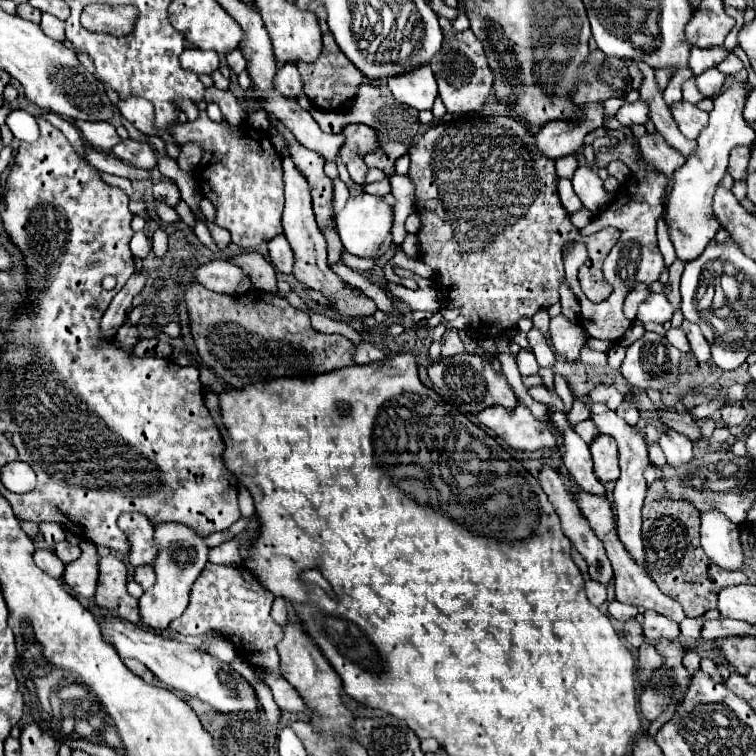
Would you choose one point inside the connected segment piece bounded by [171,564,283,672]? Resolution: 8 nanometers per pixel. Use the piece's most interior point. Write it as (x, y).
(227, 599)

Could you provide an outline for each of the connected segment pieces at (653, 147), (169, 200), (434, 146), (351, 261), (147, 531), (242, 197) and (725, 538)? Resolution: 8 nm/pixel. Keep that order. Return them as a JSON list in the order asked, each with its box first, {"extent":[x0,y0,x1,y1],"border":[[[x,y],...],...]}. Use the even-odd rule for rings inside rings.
[{"extent":[639,132,685,192],"border":[[[659,132],[643,134],[639,138],[639,150],[641,150],[641,156],[645,162],[653,164],[661,174],[665,174],[669,178],[669,186],[667,186],[667,192],[669,192],[673,172],[685,162],[683,154],[679,150],[675,150],[673,146],[669,146]]]},{"extent":[153,180,181,208],"border":[[[161,180],[161,186],[155,184],[153,190],[155,190],[155,198],[157,198],[159,202],[165,202],[165,204],[171,206],[171,208],[175,208],[175,206],[181,202],[181,192],[179,192],[177,184],[173,184],[173,182],[169,182],[169,180]]]},{"extent":[405,114,581,336],"border":[[[467,114],[467,116],[457,116],[451,118],[447,122],[441,122],[439,126],[429,128],[423,136],[417,138],[417,142],[413,144],[413,148],[409,150],[411,156],[411,168],[409,168],[409,176],[413,178],[415,184],[415,204],[417,204],[417,212],[411,212],[405,228],[407,232],[417,232],[419,238],[419,250],[421,250],[421,258],[423,262],[437,274],[437,282],[439,282],[439,290],[443,300],[451,300],[455,306],[459,306],[461,314],[471,316],[471,324],[469,328],[473,330],[473,334],[483,334],[483,336],[497,336],[503,330],[511,330],[517,326],[517,320],[521,316],[533,316],[537,310],[541,310],[543,306],[549,308],[549,316],[557,316],[561,314],[561,306],[555,304],[559,302],[559,286],[565,280],[565,272],[563,272],[563,258],[561,258],[561,248],[565,242],[581,242],[581,234],[579,230],[571,224],[569,220],[569,212],[567,212],[567,222],[561,222],[561,200],[557,194],[557,174],[555,174],[555,160],[543,156],[537,146],[535,146],[535,138],[533,132],[517,122],[515,118],[509,116],[481,116],[481,114]]]},{"extent":[341,251,375,273],"border":[[[345,251],[341,253],[341,262],[359,273],[369,270],[375,265],[375,261],[373,259],[358,258]]]},{"extent":[119,512,157,566],"border":[[[125,512],[119,516],[119,528],[127,534],[131,542],[131,554],[129,562],[137,566],[153,566],[157,558],[157,544],[153,540],[155,528],[153,524],[139,512]]]},{"extent":[169,112,285,250],"border":[[[201,112],[193,122],[175,122],[169,126],[169,132],[179,146],[187,142],[201,144],[203,156],[199,166],[193,168],[193,178],[203,196],[215,206],[215,224],[229,230],[233,244],[249,250],[283,232],[281,210],[285,198],[281,156],[267,132],[255,130],[247,122],[241,122],[239,126],[231,126],[225,118],[223,122],[213,122],[207,112]]]},{"extent":[701,508,741,570],"border":[[[715,508],[701,512],[701,546],[717,566],[725,570],[741,568],[739,528]]]}]

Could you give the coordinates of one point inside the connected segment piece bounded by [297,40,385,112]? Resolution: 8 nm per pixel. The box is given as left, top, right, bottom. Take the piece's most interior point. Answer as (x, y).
(331, 80)

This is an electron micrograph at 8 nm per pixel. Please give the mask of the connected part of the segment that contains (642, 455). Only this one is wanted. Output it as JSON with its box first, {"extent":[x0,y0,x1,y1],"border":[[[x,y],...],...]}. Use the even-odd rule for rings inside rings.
{"extent":[591,404,649,566],"border":[[[591,404],[591,412],[593,412],[591,420],[597,424],[597,428],[603,434],[613,436],[619,444],[621,478],[615,482],[615,488],[613,488],[613,502],[615,502],[615,510],[617,510],[617,532],[619,532],[621,542],[625,544],[625,548],[633,556],[633,560],[639,566],[645,566],[645,550],[643,550],[643,542],[641,542],[641,508],[643,508],[643,500],[645,500],[645,492],[647,492],[647,482],[643,478],[643,470],[649,464],[647,444],[643,440],[643,434],[635,426],[629,426],[613,410],[609,410],[601,404]]]}

